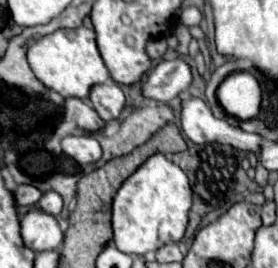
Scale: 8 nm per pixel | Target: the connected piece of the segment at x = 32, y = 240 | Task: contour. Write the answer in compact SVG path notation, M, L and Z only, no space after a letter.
M34 208L30 210L22 222L20 222L20 236L28 248L34 252L44 252L44 250L58 250L64 234L58 228L58 222L54 216L44 214L42 210Z

